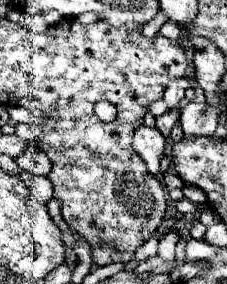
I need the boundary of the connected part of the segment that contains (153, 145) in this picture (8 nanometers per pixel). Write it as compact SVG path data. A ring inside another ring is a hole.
M140 126L134 132L134 142L132 148L138 152L138 156L146 162L150 174L158 174L160 170L160 156L166 150L166 138L156 132L156 128Z

